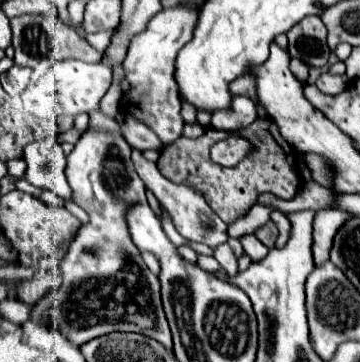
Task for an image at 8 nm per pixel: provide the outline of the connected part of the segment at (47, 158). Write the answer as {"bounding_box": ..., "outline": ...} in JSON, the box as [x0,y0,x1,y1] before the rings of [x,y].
{"bounding_box":[25,139,89,225],"outline":[[[51,139],[29,143],[25,147],[25,161],[27,161],[25,179],[31,185],[55,191],[59,197],[67,201],[69,213],[73,213],[83,225],[89,223],[87,213],[69,201],[71,189],[65,179],[65,153],[57,143],[53,143]]]}

